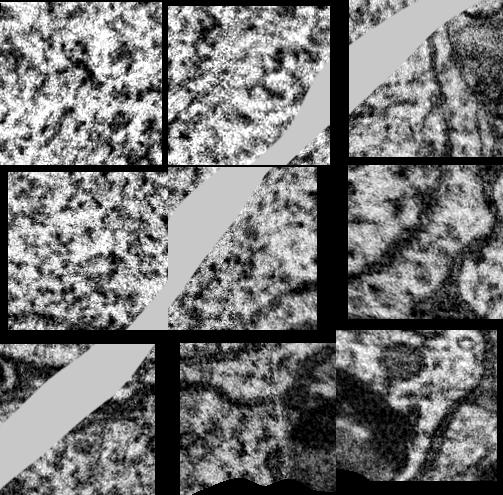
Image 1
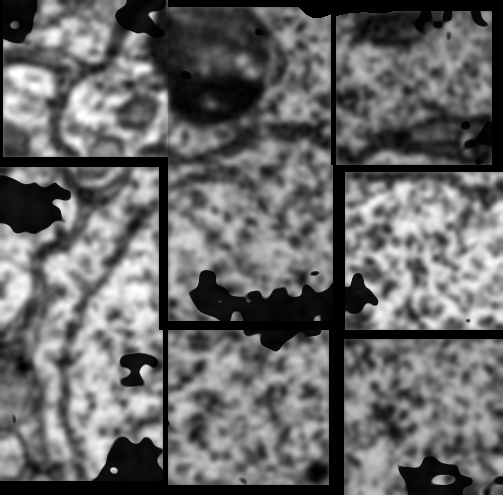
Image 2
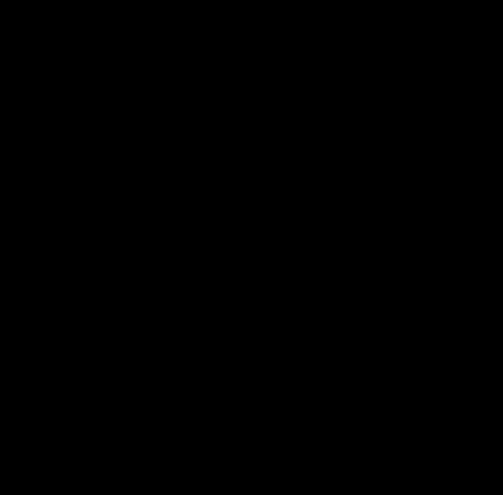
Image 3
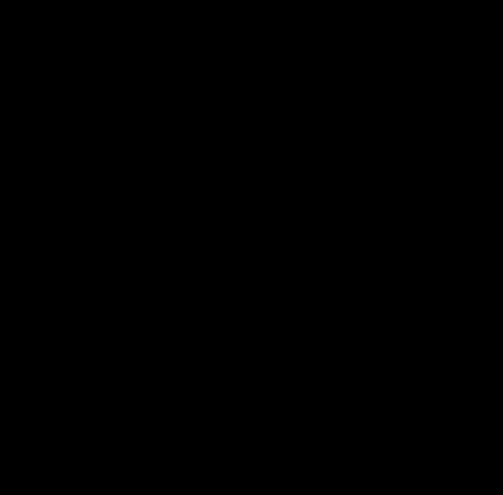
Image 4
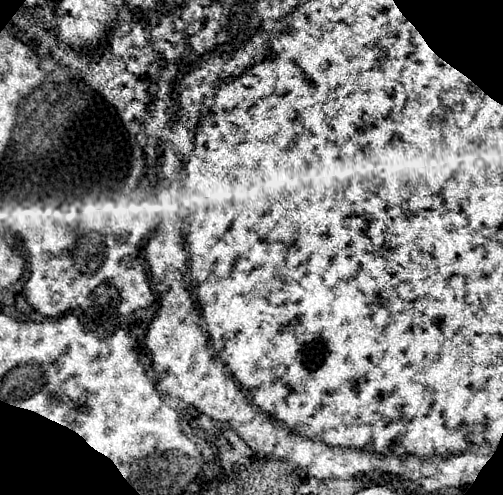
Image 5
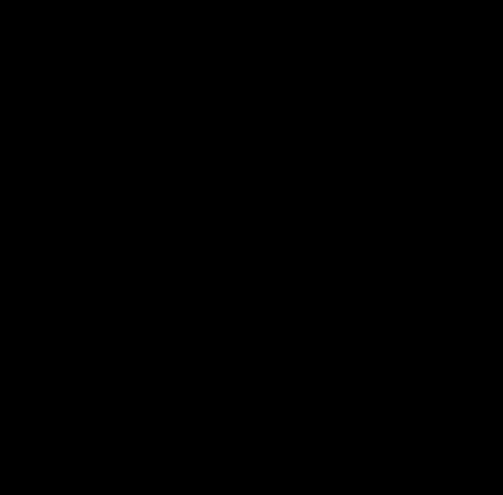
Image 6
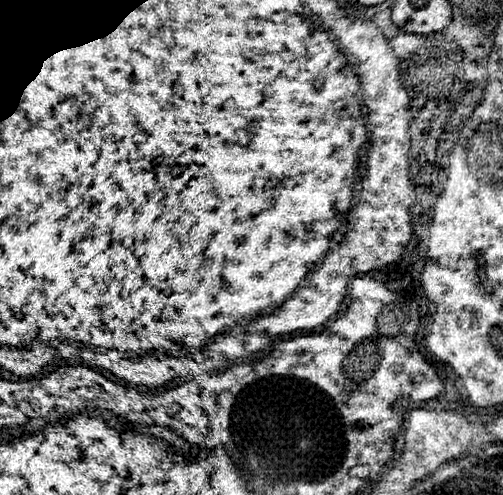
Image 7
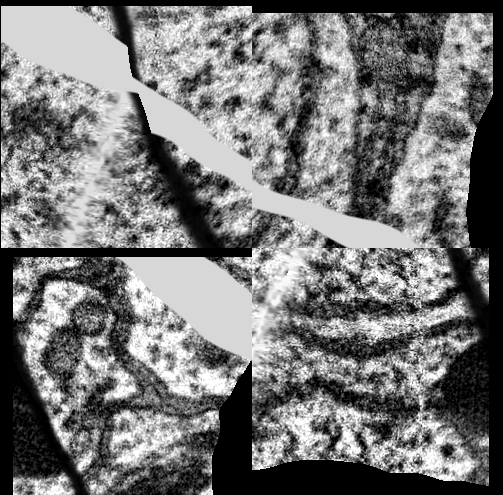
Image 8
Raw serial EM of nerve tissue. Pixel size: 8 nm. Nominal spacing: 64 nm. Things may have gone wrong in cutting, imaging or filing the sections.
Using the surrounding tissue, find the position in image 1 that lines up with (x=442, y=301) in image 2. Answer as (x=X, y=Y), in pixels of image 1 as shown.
(x=56, y=212)

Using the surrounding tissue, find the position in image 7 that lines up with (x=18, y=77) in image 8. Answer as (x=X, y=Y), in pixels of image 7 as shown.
(x=64, y=71)

